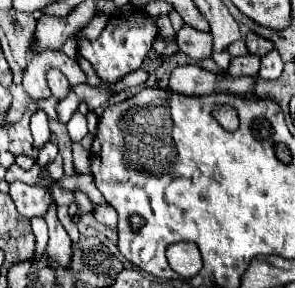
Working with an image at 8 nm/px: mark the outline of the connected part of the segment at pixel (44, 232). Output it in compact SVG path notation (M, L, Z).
M33 217L31 227L36 239L36 249L32 259L38 261L42 258L49 240L48 227L43 217Z

